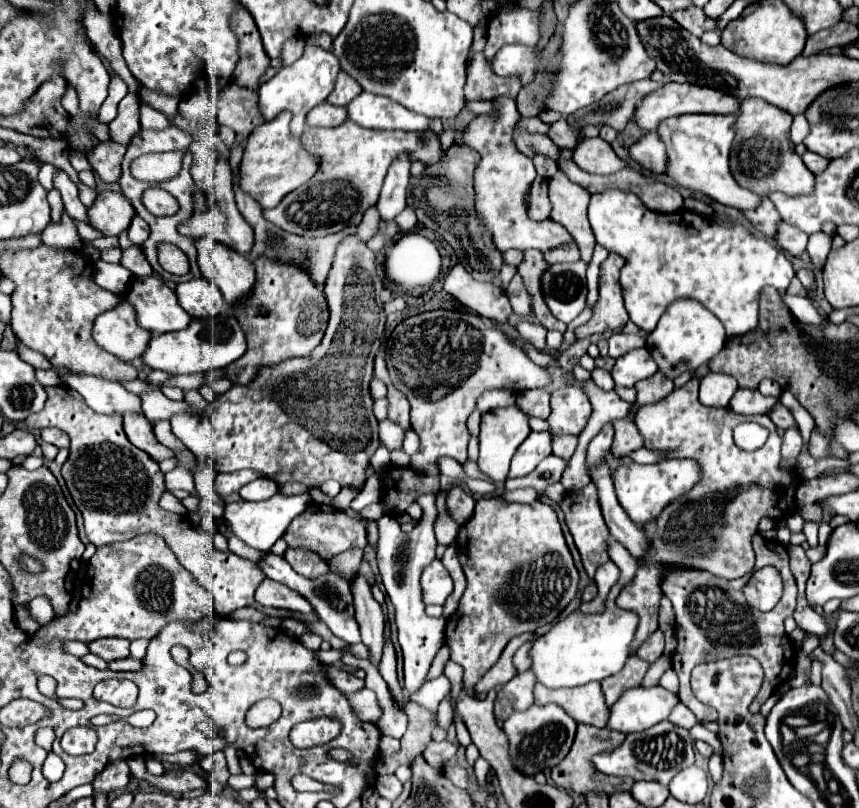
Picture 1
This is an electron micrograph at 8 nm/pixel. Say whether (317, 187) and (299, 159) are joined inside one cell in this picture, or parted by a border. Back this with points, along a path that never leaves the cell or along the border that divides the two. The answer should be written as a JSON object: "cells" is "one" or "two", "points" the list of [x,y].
{"cells":"two","points":[[295,189],[310,181],[311,177],[317,174],[320,167],[320,157],[312,156],[312,153],[309,153],[304,148],[301,140]]}

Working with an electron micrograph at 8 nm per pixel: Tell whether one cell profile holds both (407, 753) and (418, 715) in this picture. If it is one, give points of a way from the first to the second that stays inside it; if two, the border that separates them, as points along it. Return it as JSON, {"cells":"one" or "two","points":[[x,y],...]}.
{"cells":"one","points":[[414,734]]}

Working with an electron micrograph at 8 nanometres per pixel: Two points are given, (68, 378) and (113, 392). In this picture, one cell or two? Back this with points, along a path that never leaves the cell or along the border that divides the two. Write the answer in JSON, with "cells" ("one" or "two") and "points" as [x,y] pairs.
{"cells":"one","points":[[91,385]]}

